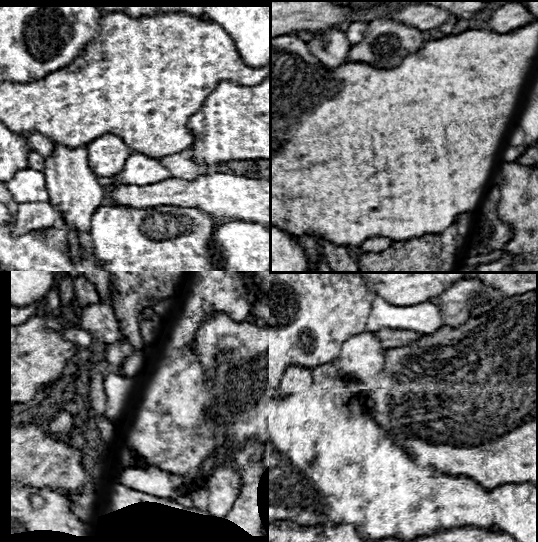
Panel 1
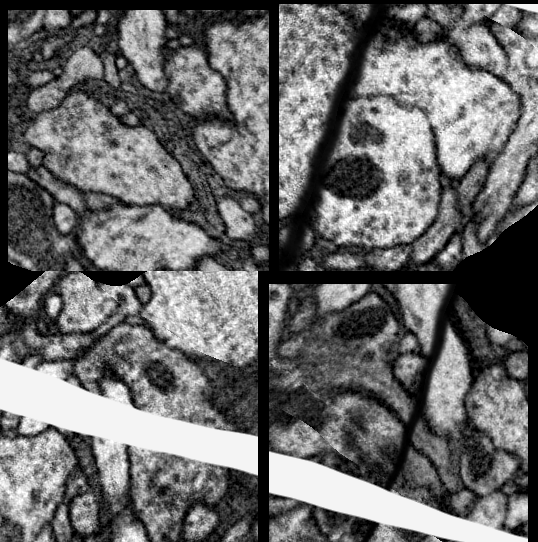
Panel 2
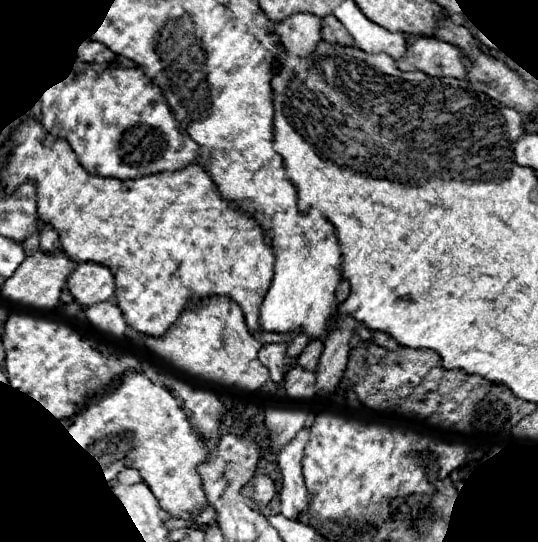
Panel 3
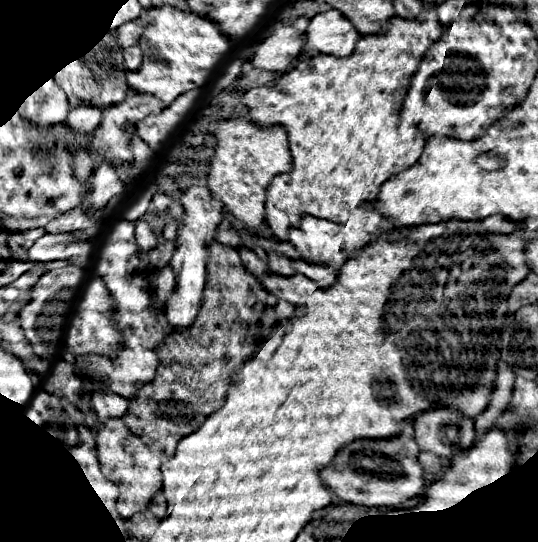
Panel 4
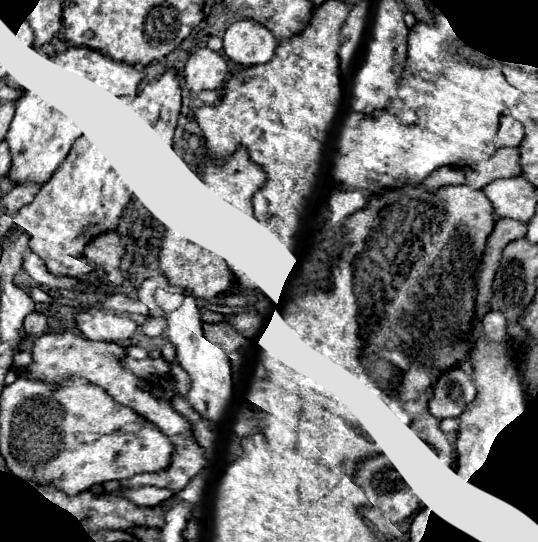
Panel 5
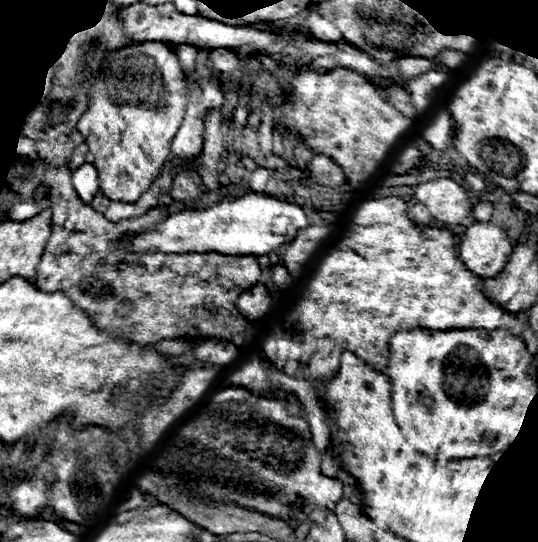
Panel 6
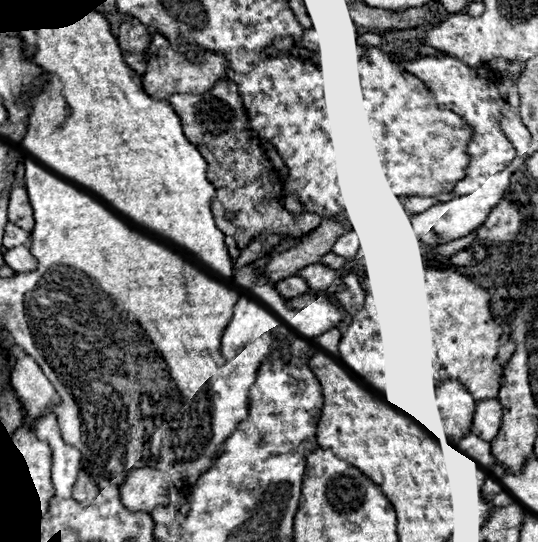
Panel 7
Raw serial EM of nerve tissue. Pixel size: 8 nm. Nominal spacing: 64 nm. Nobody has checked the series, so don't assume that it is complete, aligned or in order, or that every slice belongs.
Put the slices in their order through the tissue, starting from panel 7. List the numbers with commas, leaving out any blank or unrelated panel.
7, 3, 1, 4, 5, 6, 2

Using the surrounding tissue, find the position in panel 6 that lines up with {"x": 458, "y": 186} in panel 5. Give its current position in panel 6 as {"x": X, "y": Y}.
{"x": 336, "y": 497}

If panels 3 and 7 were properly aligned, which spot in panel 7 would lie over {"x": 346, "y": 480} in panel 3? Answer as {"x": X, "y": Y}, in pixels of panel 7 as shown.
{"x": 439, "y": 132}

